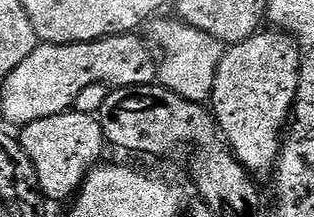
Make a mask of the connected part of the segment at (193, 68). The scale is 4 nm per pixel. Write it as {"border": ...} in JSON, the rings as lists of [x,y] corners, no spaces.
{"border":[[[170,18],[161,20],[155,27],[154,42],[161,52],[158,82],[189,101],[206,104],[211,97],[213,77],[223,56],[224,44],[209,37],[209,33],[201,33],[201,29],[193,29],[178,18]]]}

